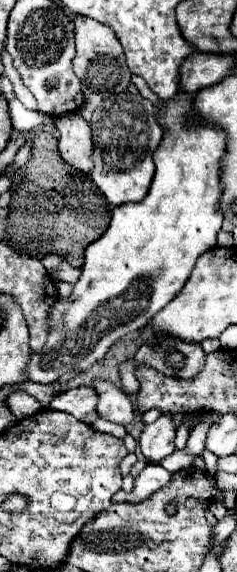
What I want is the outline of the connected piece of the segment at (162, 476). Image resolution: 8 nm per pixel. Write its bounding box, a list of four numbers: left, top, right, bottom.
[113,464,171,502]

